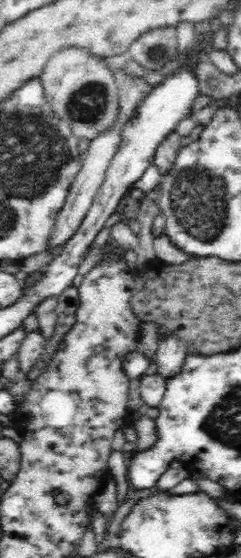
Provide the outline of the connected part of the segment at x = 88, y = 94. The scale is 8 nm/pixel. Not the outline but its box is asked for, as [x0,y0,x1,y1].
[38,48,119,139]

